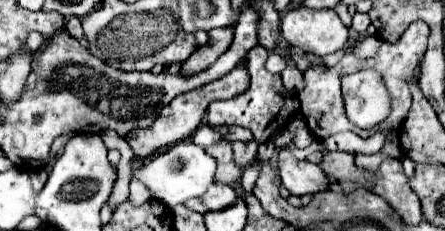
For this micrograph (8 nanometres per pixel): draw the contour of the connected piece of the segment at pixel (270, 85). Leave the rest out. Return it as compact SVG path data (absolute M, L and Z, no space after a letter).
M255 46L247 54L247 68L251 76L251 86L245 94L225 100L225 102L211 102L207 108L207 120L211 126L243 126L249 128L259 144L269 142L275 134L279 134L285 126L287 120L299 110L299 100L295 94L291 94L285 86L279 74L269 74L265 70L265 58L267 50L263 46Z

